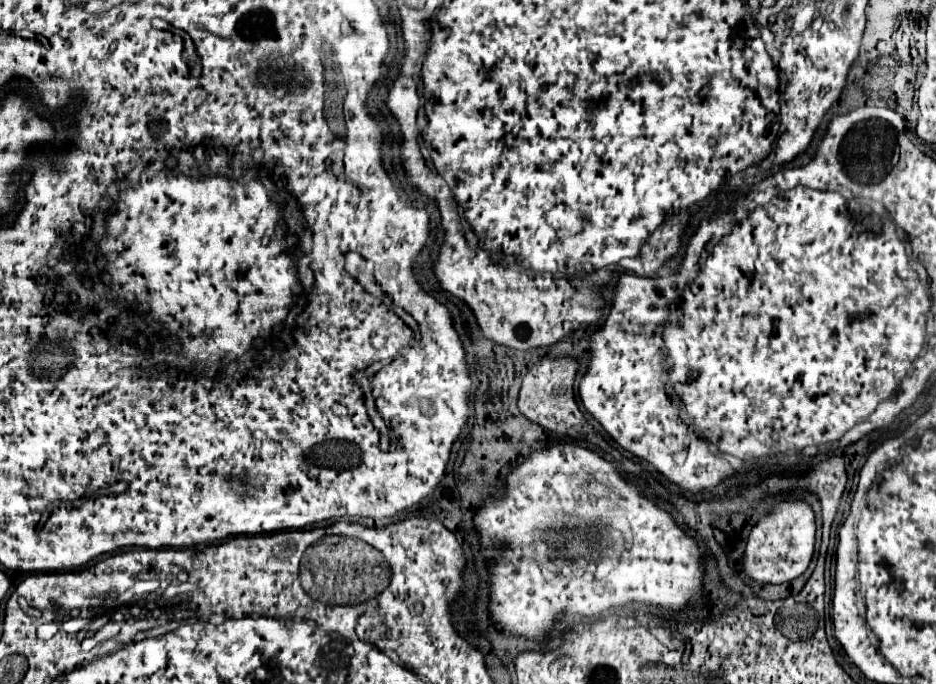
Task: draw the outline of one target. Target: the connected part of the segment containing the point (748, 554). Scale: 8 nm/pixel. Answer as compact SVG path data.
M805 501L777 503L751 529L745 549L745 571L759 583L787 583L803 575L811 563L815 547L815 513Z

